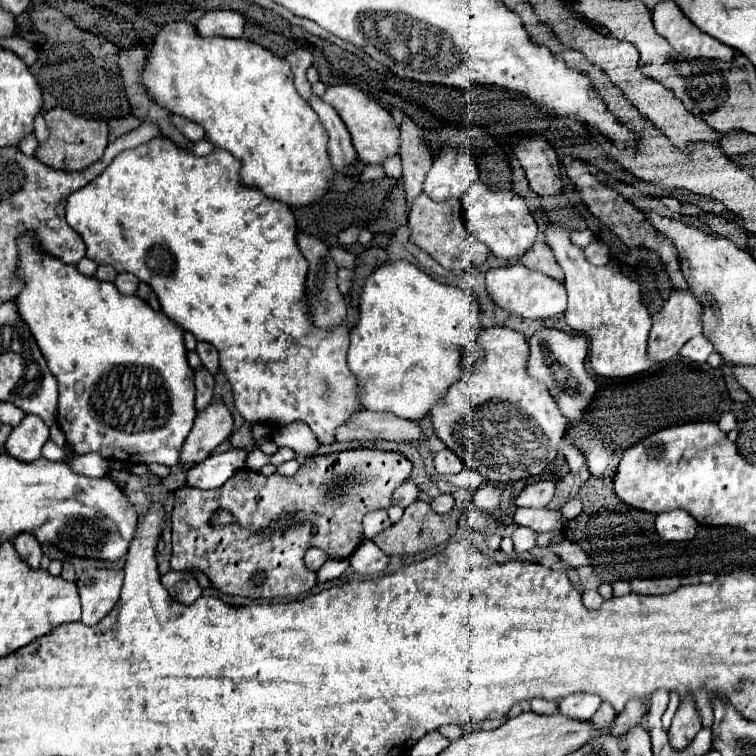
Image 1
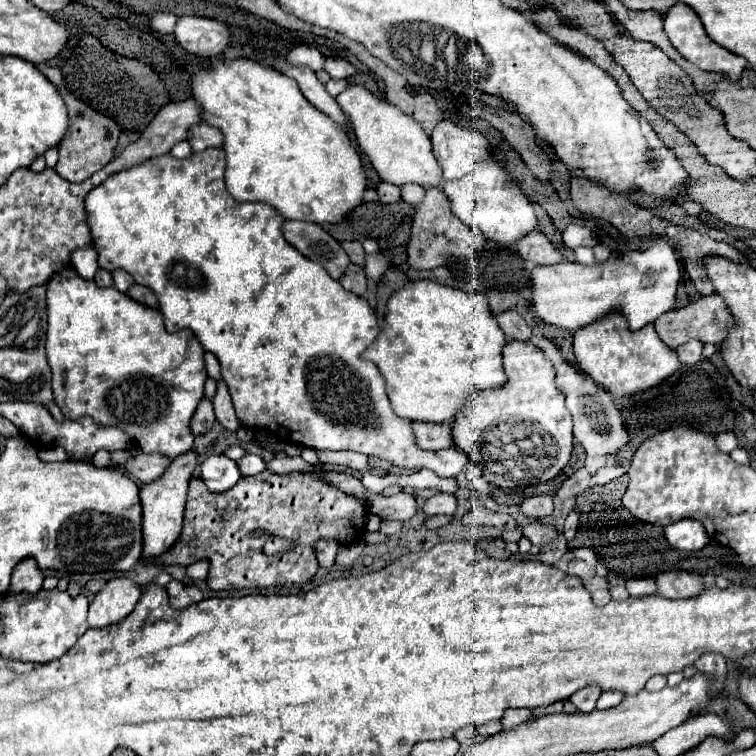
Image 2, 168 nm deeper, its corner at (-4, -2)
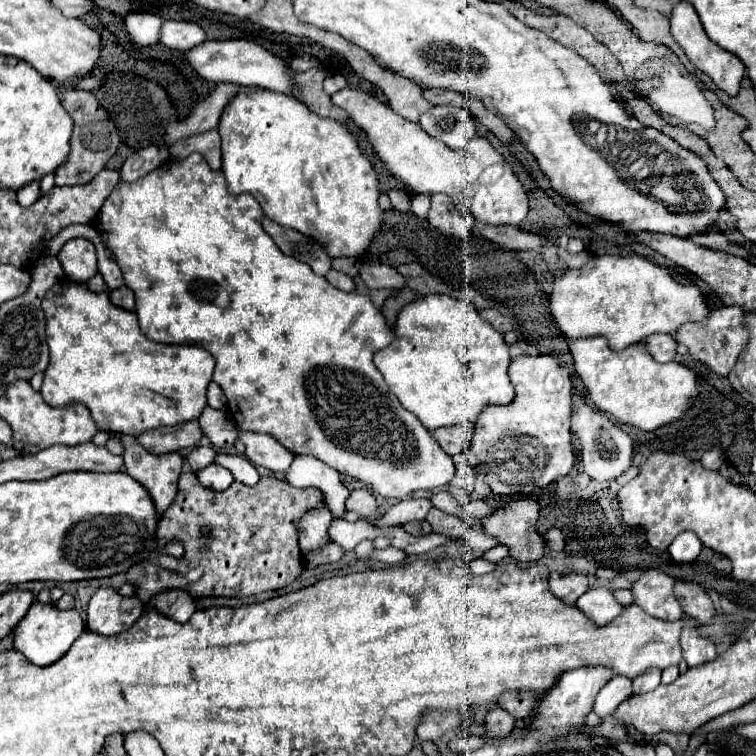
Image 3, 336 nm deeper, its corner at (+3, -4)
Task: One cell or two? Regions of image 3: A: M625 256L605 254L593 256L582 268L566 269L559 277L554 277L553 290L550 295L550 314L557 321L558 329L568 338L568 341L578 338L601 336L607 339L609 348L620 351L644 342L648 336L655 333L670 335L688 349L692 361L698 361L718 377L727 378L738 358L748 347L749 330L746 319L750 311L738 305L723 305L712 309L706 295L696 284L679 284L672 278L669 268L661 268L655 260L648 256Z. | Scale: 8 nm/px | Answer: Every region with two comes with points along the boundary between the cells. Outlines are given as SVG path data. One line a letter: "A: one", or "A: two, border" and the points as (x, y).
A: two, border (712, 309), (708, 318), (701, 324), (695, 322), (684, 323), (671, 336)

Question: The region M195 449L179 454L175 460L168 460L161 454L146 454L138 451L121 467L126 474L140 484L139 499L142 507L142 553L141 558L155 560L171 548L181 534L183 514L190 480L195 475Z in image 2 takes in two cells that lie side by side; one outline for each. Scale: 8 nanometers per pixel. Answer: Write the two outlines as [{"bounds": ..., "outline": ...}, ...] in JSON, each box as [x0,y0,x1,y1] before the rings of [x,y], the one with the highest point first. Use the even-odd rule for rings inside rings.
[{"bounds":[139,449,195,560],"outline":[[[195,449],[179,454],[172,460],[160,478],[140,484],[139,499],[142,507],[142,553],[141,558],[155,560],[171,548],[181,534],[183,528],[183,514],[187,499],[187,489],[190,480],[195,475]]]},{"bounds":[121,451,171,484],"outline":[[[138,451],[121,467],[138,484],[153,482],[164,474],[171,461],[161,454],[146,454]]]}]

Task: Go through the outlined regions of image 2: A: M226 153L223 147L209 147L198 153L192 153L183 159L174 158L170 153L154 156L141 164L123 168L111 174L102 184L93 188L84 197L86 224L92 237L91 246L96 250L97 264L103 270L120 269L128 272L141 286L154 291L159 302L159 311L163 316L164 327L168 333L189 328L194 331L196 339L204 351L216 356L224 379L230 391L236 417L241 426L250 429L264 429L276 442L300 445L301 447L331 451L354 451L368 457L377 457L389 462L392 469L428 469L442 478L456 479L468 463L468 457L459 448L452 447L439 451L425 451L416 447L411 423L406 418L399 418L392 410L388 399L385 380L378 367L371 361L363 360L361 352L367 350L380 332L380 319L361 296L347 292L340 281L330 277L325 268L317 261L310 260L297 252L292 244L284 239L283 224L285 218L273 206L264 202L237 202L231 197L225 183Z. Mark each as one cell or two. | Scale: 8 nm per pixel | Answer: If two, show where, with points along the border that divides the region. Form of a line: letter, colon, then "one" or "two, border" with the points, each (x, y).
A: one

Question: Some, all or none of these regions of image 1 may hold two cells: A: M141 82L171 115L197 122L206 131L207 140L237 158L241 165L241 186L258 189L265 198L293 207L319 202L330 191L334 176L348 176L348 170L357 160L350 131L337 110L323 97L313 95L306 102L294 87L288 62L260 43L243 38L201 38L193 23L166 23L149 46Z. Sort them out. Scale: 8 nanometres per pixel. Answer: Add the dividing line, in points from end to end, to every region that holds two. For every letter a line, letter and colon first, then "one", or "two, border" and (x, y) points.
A: two, border (309, 102), (325, 129), (328, 137), (327, 152), (333, 168), (338, 173)

